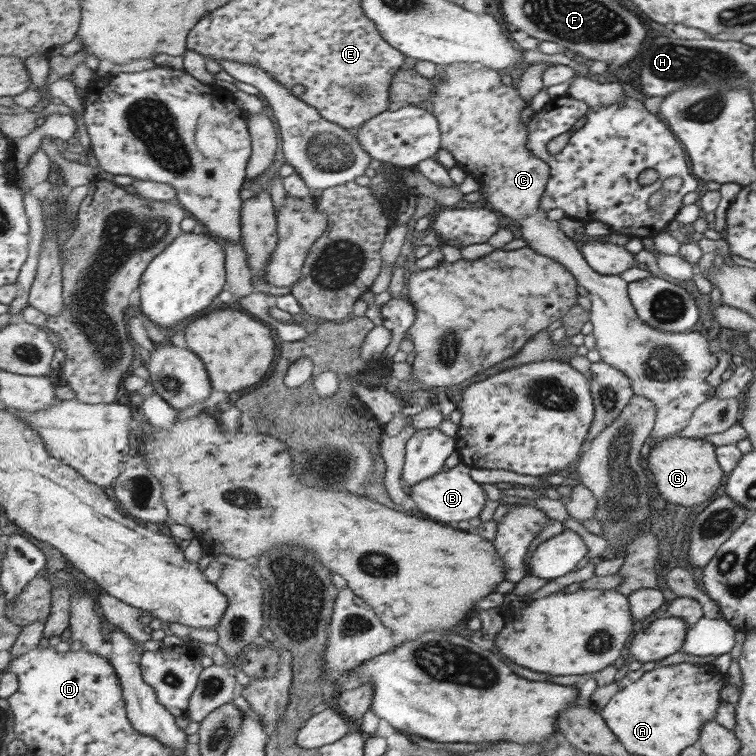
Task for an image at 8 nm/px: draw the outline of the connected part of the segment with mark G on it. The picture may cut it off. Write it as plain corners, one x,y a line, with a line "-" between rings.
668,437
644,451
647,468
653,474
653,490
667,502
692,508
705,502
721,482
723,471
714,453
714,446
701,439

